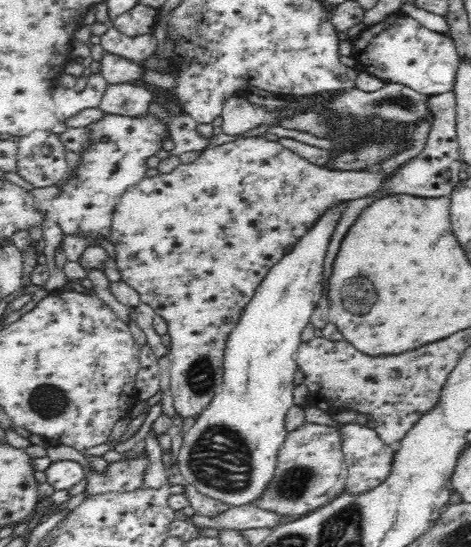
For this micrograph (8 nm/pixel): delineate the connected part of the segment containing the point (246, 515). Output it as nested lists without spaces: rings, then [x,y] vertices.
[[[254,503],[230,506],[227,510],[220,512],[215,517],[193,515],[191,522],[197,525],[207,525],[207,527],[216,527],[225,525],[225,527],[237,529],[237,531],[247,530],[247,528],[271,528],[281,522],[279,513],[259,508]]]

